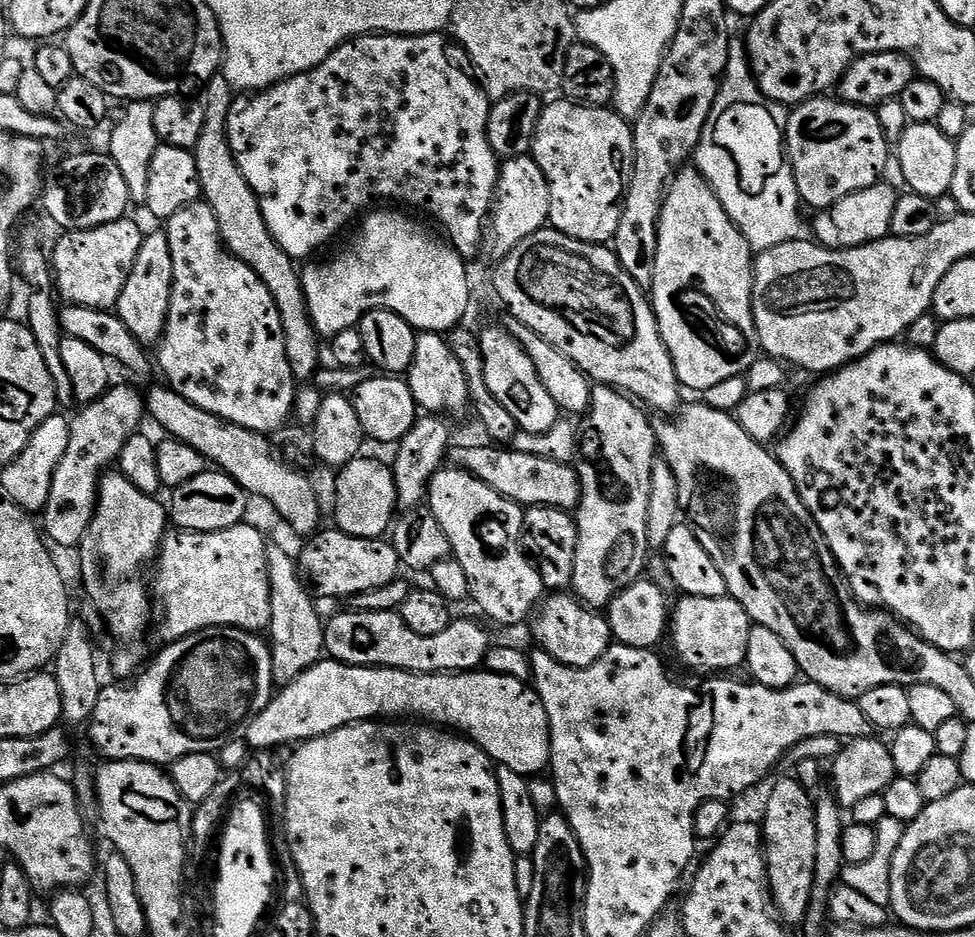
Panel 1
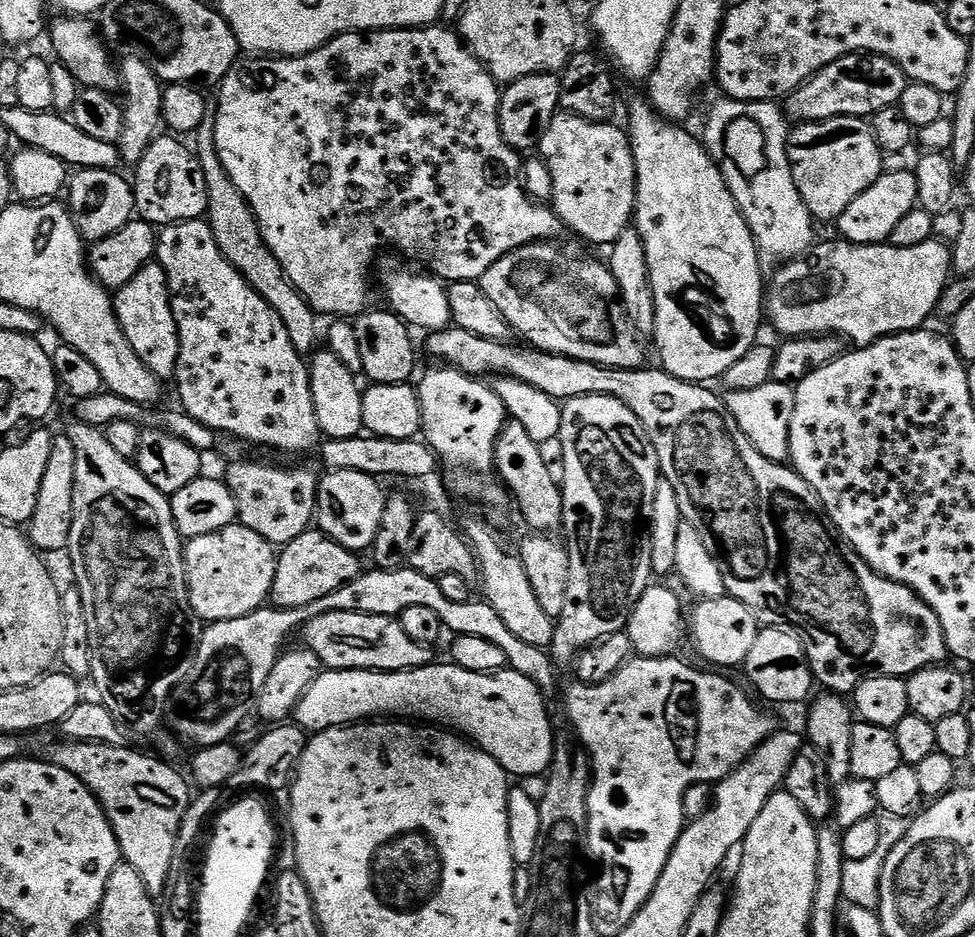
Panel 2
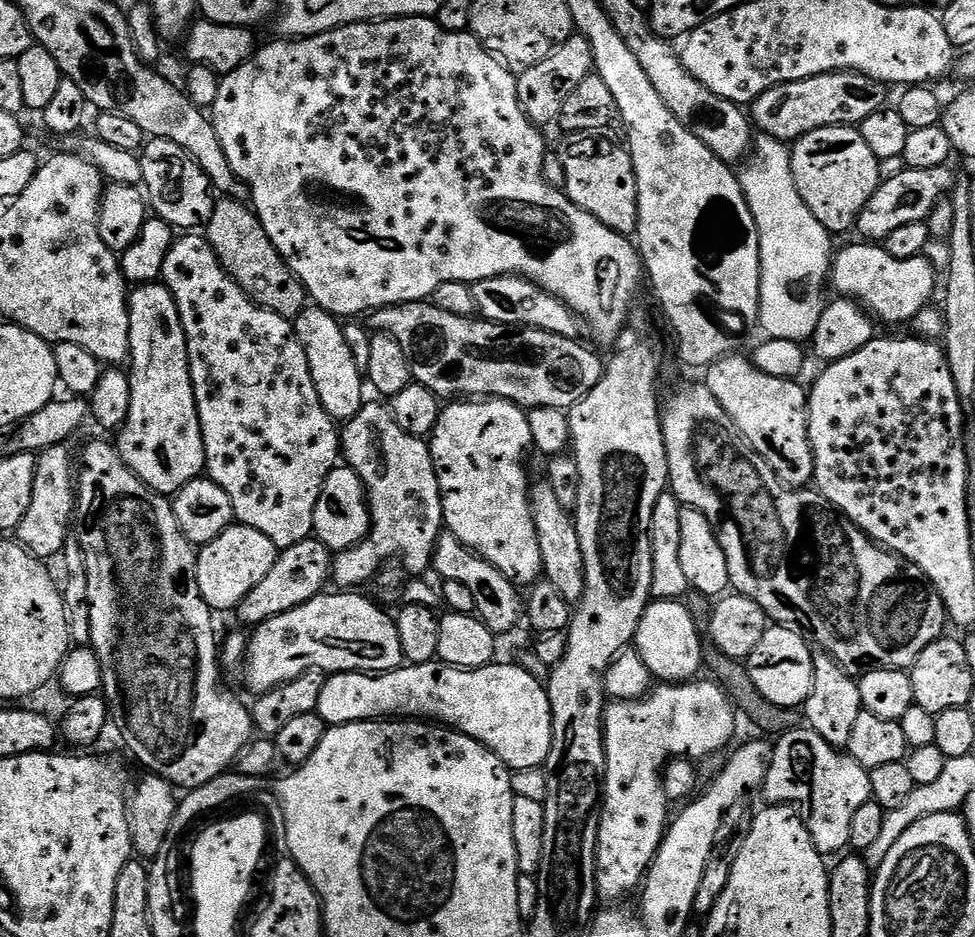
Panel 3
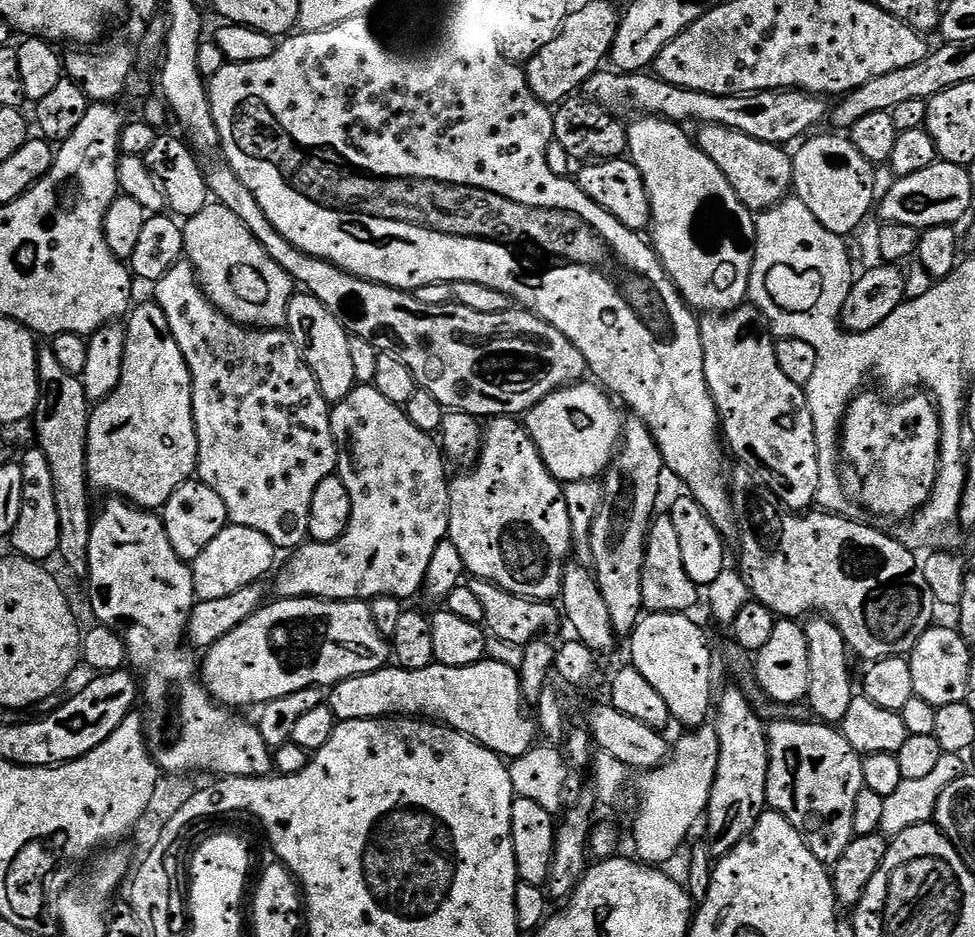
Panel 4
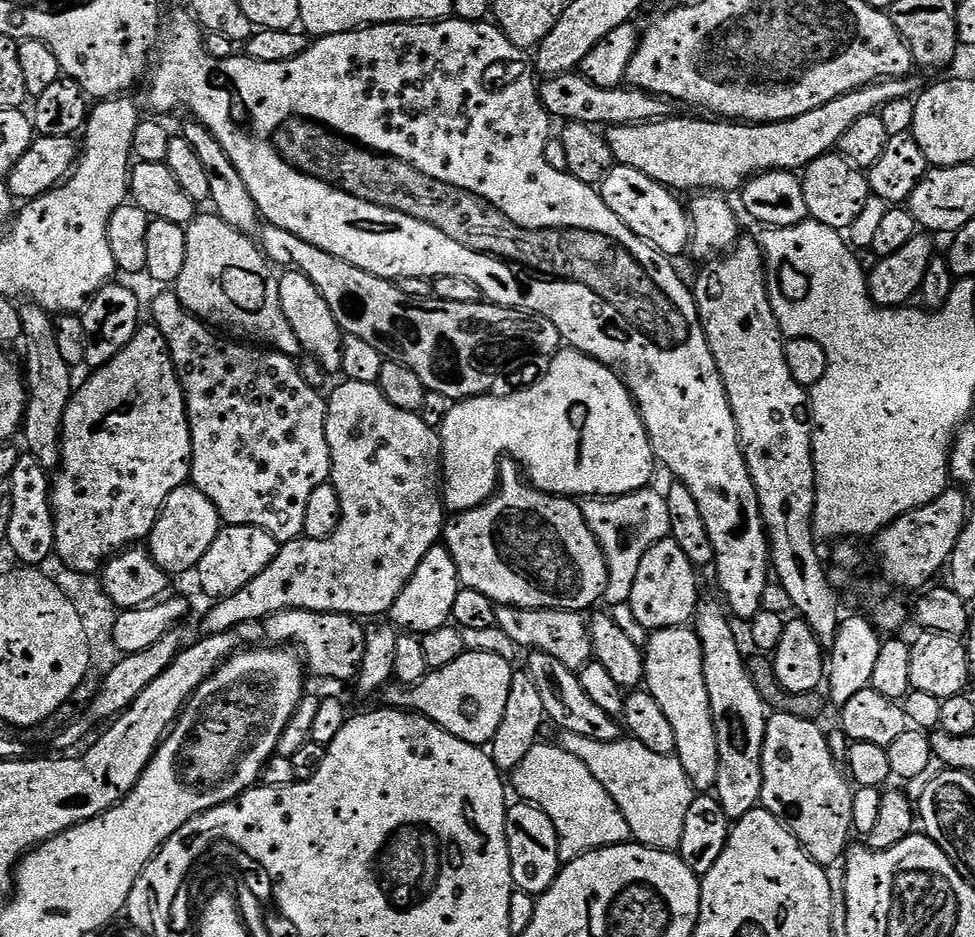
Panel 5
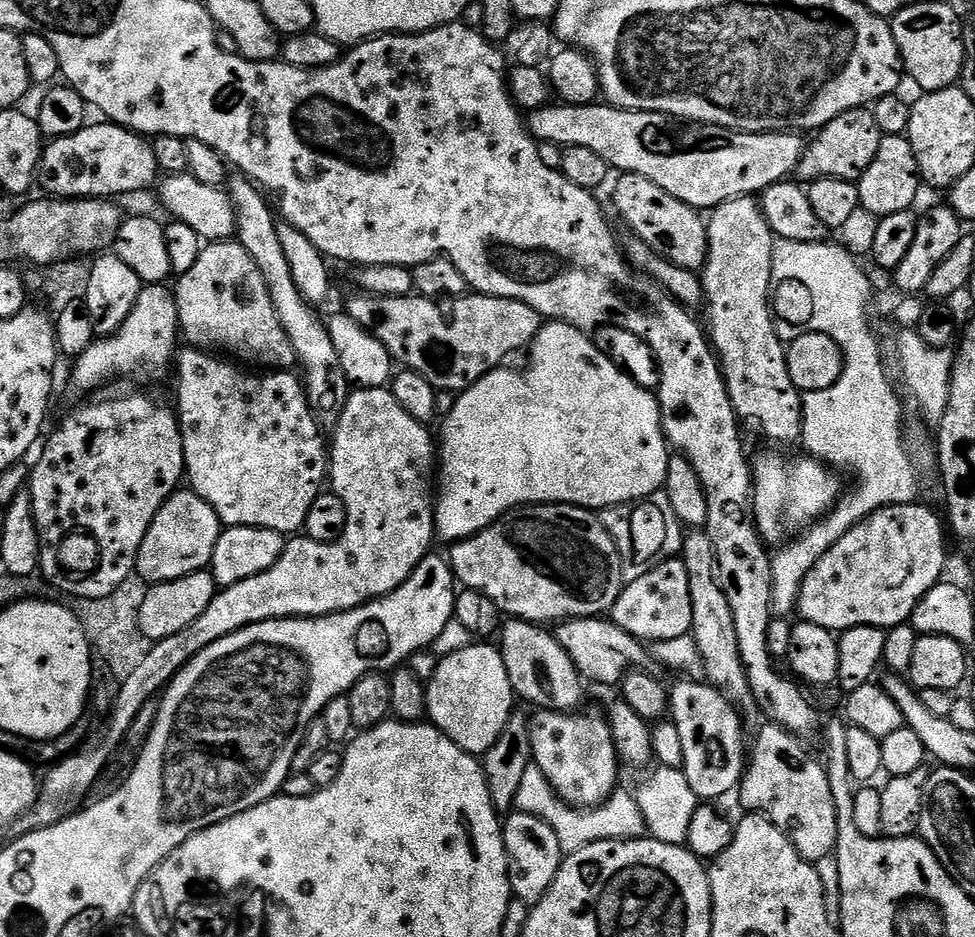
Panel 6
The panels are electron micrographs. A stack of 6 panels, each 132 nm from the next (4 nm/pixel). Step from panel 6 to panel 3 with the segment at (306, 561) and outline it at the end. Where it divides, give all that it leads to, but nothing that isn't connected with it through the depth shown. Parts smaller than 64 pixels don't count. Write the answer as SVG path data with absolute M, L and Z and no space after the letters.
M366 402L360 407L358 414L354 414L354 418L350 418L343 425L342 456L346 461L347 467L354 469L354 471L356 471L358 474L360 481L364 483L364 493L368 495L368 513L372 515L372 526L369 528L368 535L363 542L360 544L355 544L353 548L347 548L345 552L335 553L332 561L332 575L330 577L331 583L340 590L359 589L361 587L359 584L364 584L367 582L367 580L369 583L369 581L375 577L376 572L380 569L380 565L386 560L400 560L402 562L402 566L410 574L424 574L424 571L427 573L432 566L432 548L434 545L436 545L436 540L444 528L444 507L442 506L442 494L440 493L438 478L436 477L436 471L434 470L432 450L429 441L404 430L392 416L391 411L385 407L385 405L383 408L383 406L380 404Z

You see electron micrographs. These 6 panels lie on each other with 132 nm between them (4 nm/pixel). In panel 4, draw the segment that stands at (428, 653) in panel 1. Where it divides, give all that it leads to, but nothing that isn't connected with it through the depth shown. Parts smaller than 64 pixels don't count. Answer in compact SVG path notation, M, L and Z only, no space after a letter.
M279 598L265 603L254 614L250 614L250 618L246 618L246 622L242 622L242 626L237 626L235 630L230 630L230 634L226 634L226 638L222 638L218 642L214 642L214 646L207 649L202 656L202 683L212 696L213 700L221 706L227 706L233 710L244 710L240 708L248 708L251 704L255 706L263 706L269 704L274 698L286 698L286 694L294 694L294 690L306 690L307 688L327 689L333 684L340 684L343 680L349 680L351 676L361 676L362 674L370 674L377 672L379 668L385 667L390 660L390 644L389 641L380 633L378 626L374 622L374 614L371 607L362 600L282 600Z

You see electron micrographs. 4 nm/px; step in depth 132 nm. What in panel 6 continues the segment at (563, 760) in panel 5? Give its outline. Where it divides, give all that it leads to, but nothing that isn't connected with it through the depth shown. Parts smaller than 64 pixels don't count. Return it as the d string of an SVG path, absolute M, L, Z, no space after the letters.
M535 766L526 770L522 782L518 786L518 798L515 811L534 814L534 818L542 818L554 834L558 834L558 846L561 853L577 852L594 842L603 840L635 840L645 835L646 829L642 810L637 797L630 791L617 790L604 804L596 808L574 808L567 804L546 782L546 774Z

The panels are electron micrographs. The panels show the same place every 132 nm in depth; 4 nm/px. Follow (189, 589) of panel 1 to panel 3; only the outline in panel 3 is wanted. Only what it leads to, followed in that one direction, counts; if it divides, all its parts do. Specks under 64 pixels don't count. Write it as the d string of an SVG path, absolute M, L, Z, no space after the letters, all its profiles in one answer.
M236 522L226 529L221 536L214 538L199 549L196 557L196 577L198 590L209 608L217 613L228 612L239 608L242 598L270 574L274 566L278 550L262 530L254 530L250 526Z

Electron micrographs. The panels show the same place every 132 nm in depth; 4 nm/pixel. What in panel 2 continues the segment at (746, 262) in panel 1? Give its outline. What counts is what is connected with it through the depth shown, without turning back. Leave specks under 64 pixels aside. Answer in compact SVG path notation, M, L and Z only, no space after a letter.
M647 99L636 100L628 108L628 124L626 123L628 139L632 141L632 157L636 163L636 211L634 213L634 227L640 231L642 242L646 246L646 262L648 263L648 273L652 283L652 293L656 303L656 352L660 355L659 363L663 371L669 372L674 378L679 380L689 380L691 384L704 384L719 381L758 342L756 336L760 332L760 316L766 312L766 276L760 273L761 253L756 247L756 240L752 237L750 226L746 218L741 214L739 206L734 202L734 194L726 186L724 176L720 173L720 167L712 160L712 155L704 147L699 139L696 140L690 133L676 122L669 122L652 107Z

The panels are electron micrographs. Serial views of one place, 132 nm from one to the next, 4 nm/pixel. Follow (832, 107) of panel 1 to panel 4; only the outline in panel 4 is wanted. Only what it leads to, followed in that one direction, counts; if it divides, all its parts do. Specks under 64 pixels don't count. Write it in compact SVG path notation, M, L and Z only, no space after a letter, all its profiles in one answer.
M813 135L799 145L801 148L794 152L792 156L792 187L795 199L802 201L806 206L806 210L810 210L810 214L814 214L814 218L818 218L818 222L822 222L822 226L826 226L826 230L830 230L835 236L843 238L846 235L855 233L860 228L858 227L859 224L867 218L868 211L871 208L873 211L874 205L877 203L877 169L857 150L851 139L844 137L843 140L840 137L843 135L832 135L836 136Z

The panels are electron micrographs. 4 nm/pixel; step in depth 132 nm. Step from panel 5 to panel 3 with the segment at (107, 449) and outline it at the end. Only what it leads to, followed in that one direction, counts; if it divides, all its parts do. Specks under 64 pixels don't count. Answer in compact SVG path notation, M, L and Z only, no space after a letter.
M163 282L135 285L128 293L130 314L130 408L123 428L119 429L118 451L122 462L142 483L159 496L175 497L192 480L201 479L206 468L206 450L202 442L202 426L194 386L188 369L188 343L182 330L182 318Z

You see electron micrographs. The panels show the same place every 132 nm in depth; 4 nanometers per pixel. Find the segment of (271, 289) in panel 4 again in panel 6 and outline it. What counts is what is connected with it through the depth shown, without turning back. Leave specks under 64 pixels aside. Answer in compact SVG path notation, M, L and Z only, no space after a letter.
M212 242L201 247L198 262L194 262L192 269L186 270L177 280L180 281L174 284L174 295L180 332L183 339L184 336L188 339L185 341L198 348L227 354L240 362L249 360L252 364L261 364L264 370L292 370L297 367L296 351L274 310L266 278L262 278L262 270L258 270L254 258L250 258L239 242Z

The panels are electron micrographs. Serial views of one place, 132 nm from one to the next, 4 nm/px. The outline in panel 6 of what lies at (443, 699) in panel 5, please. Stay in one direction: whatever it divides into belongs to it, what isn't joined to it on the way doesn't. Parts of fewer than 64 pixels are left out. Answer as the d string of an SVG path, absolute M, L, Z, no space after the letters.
M473 642L468 648L443 657L432 680L427 681L427 719L445 732L462 750L477 758L498 742L498 734L514 711L514 693L499 647Z

